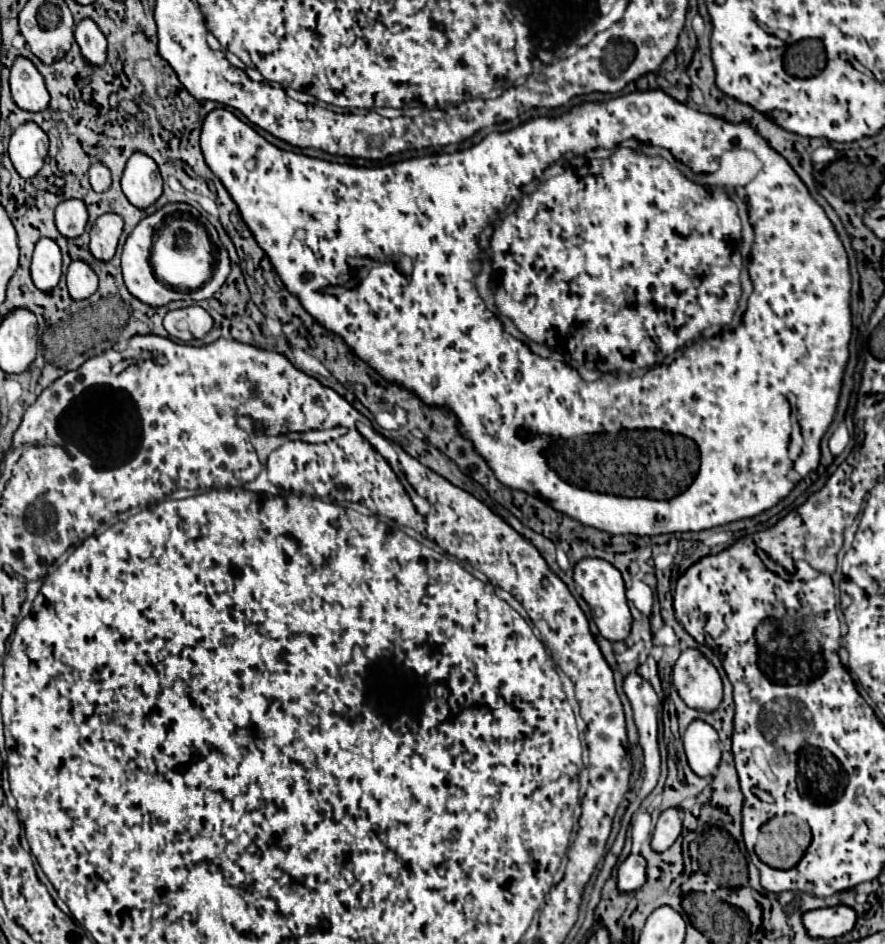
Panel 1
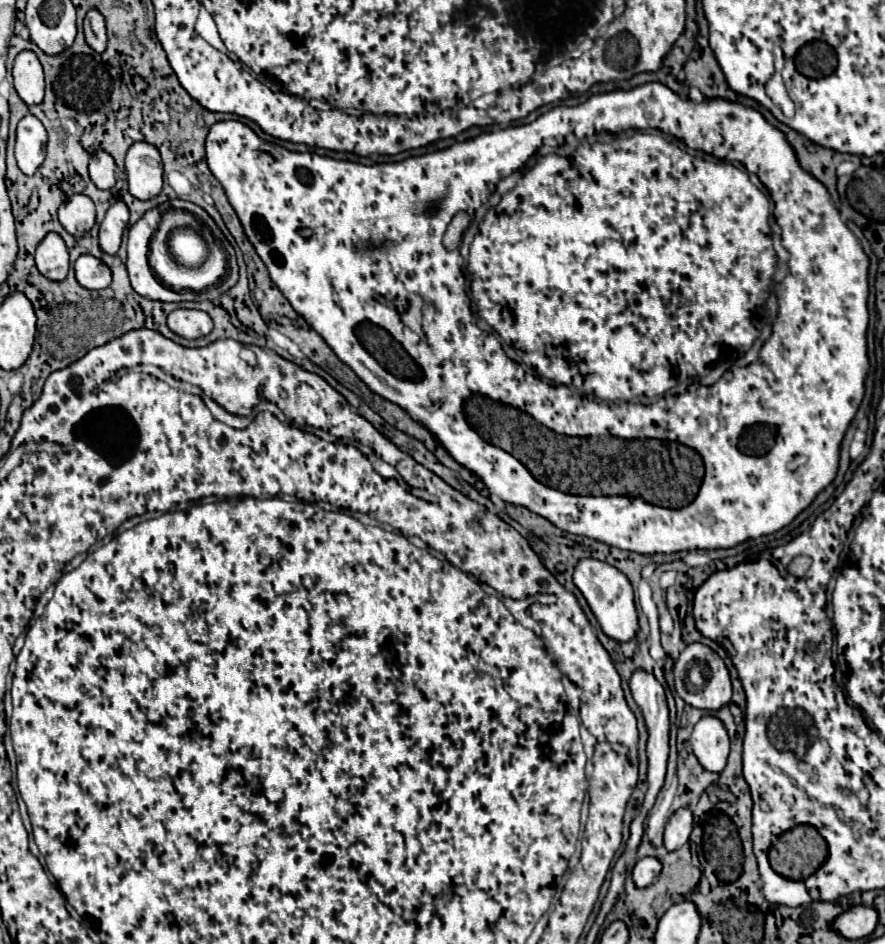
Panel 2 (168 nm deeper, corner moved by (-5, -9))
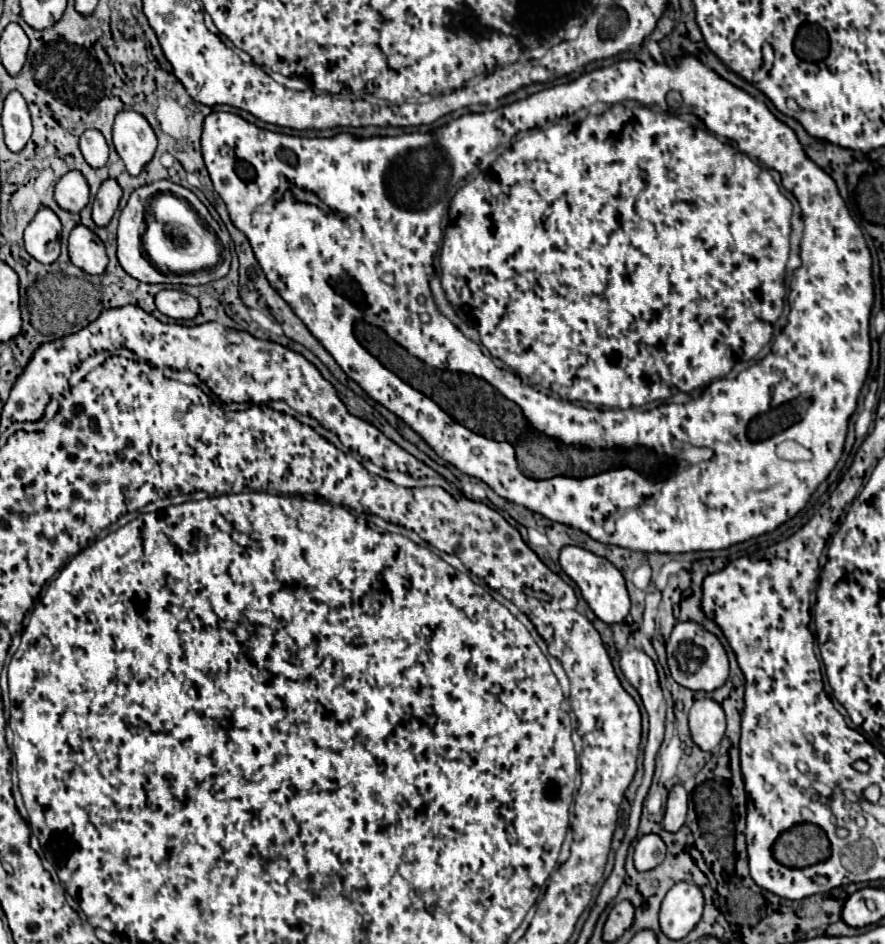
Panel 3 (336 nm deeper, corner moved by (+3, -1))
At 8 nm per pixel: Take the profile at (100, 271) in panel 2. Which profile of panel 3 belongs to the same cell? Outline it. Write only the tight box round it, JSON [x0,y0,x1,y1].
[68,226,108,274]

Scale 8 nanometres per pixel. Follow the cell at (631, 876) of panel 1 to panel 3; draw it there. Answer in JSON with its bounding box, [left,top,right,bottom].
[634,834,666,872]

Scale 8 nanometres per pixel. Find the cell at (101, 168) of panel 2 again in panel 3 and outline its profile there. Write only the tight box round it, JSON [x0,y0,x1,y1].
[80,130,108,168]

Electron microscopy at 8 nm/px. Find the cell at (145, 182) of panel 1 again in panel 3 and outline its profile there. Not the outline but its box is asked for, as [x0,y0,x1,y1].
[114,112,156,176]

